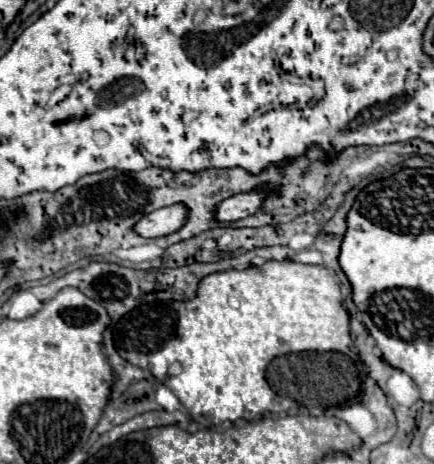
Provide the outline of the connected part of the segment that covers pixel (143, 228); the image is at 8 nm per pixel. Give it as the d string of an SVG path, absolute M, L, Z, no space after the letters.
M173 204L159 208L147 216L143 216L135 232L143 238L155 238L155 236L167 236L171 232L177 232L187 222L187 206L185 204Z

